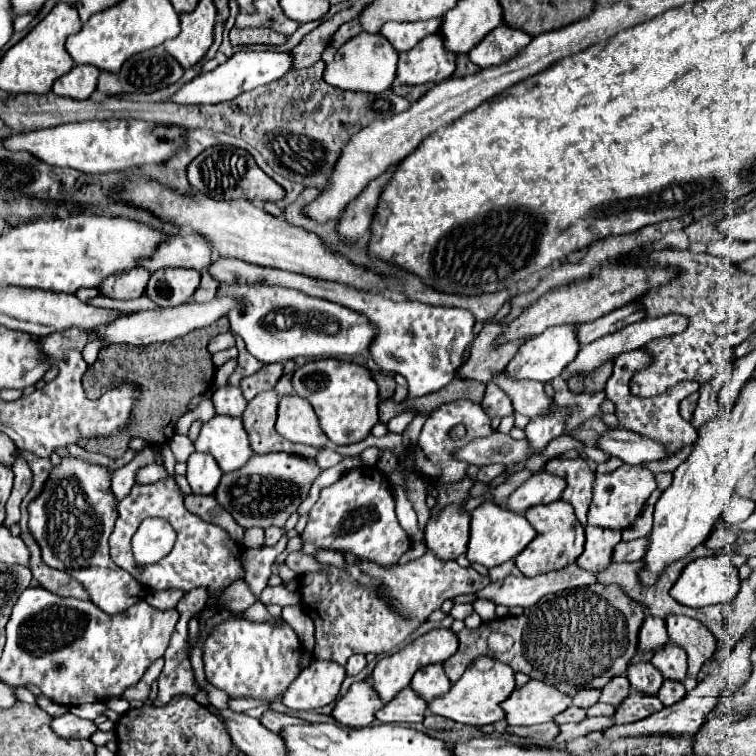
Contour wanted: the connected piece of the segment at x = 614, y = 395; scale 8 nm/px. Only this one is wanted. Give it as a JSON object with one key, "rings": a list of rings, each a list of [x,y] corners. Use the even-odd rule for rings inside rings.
{"rings":[[[635,349],[635,351],[619,355],[615,359],[613,375],[609,377],[609,381],[605,385],[605,395],[607,395],[607,399],[611,399],[615,403],[615,417],[619,419],[621,427],[625,427],[627,431],[633,431],[637,435],[643,435],[643,437],[663,443],[663,447],[667,447],[667,455],[671,457],[671,455],[679,453],[683,447],[693,445],[697,439],[695,427],[679,415],[679,403],[687,395],[695,393],[699,389],[699,383],[683,381],[683,383],[677,383],[675,387],[671,387],[671,391],[665,391],[663,395],[637,397],[631,393],[629,383],[637,371],[643,371],[643,367],[649,367],[649,365],[651,365],[651,353],[647,353],[645,349]]]}

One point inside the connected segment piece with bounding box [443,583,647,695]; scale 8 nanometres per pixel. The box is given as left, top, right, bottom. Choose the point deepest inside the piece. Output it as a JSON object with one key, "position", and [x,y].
{"position":[583,637]}

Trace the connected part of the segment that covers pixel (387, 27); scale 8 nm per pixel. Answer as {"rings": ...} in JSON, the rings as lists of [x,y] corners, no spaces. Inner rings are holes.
{"rings":[[[429,19],[429,21],[409,21],[409,23],[385,23],[381,27],[381,33],[387,37],[387,41],[393,43],[393,47],[403,53],[409,51],[411,47],[415,47],[415,43],[419,43],[421,39],[425,39],[425,35],[437,33],[439,31],[441,21],[439,19]]]}

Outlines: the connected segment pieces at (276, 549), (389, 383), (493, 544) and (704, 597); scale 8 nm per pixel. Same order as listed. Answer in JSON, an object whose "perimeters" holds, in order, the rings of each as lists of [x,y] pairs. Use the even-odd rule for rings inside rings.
{"perimeters":[[[[283,531],[283,537],[273,547],[259,547],[259,549],[245,549],[243,553],[243,569],[245,569],[245,581],[253,595],[259,599],[261,591],[265,589],[269,577],[271,577],[271,565],[273,561],[285,551],[287,545],[287,531]]],[[[375,373],[377,375],[377,385],[379,385],[379,395],[381,399],[389,399],[393,395],[393,389],[395,389],[395,381],[385,375],[385,373]]],[[[491,501],[481,503],[473,513],[471,513],[471,537],[469,537],[469,545],[467,545],[467,559],[471,563],[479,563],[487,569],[501,565],[509,559],[513,559],[515,555],[519,555],[535,537],[535,529],[529,525],[529,521],[519,515],[519,513],[511,513],[509,509],[495,505]]],[[[719,553],[719,555],[691,561],[679,575],[677,583],[673,585],[671,597],[687,607],[707,607],[707,605],[715,605],[715,603],[733,601],[739,593],[739,585],[741,585],[741,579],[737,575],[737,567],[733,567],[733,563],[731,563],[731,555]]]]}

